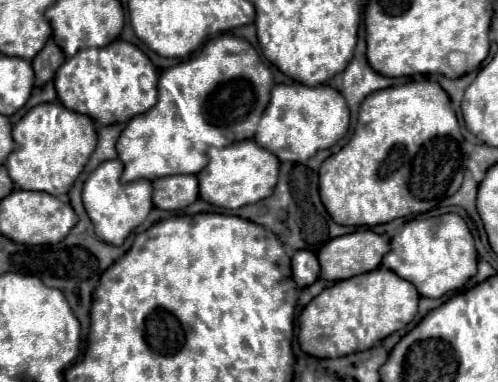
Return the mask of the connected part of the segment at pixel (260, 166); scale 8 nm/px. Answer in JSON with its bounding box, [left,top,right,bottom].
[198,140,280,210]

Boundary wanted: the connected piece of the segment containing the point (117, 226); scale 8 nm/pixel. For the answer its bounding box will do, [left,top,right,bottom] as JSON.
[82,160,152,246]

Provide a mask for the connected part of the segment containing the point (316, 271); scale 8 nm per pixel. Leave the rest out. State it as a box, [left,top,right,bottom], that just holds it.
[292,250,320,288]

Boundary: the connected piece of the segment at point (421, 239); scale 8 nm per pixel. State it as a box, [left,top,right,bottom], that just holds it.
[382,213,478,298]

